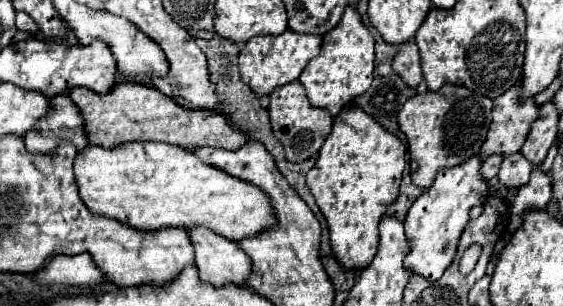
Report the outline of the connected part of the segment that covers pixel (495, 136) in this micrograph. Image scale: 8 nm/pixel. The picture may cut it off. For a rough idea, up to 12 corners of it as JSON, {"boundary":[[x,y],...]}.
{"boundary":[[519,85],[493,101],[493,121],[479,151],[521,151],[539,117],[533,99],[519,101]]}

